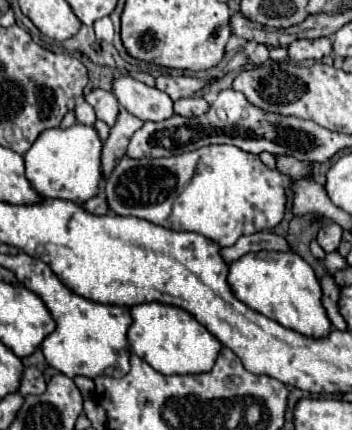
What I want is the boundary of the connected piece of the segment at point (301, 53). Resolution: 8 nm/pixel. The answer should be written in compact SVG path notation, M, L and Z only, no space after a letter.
M319 38L319 40L295 40L289 44L289 58L295 62L303 60L321 60L331 54L333 42L331 38Z

